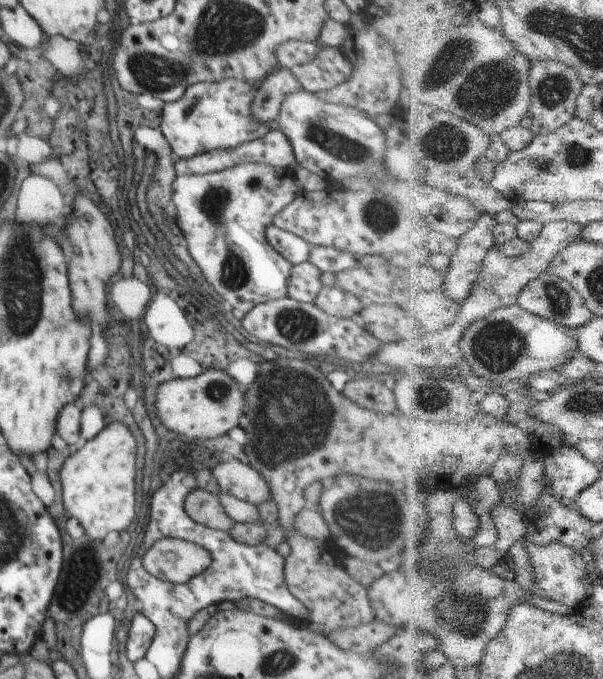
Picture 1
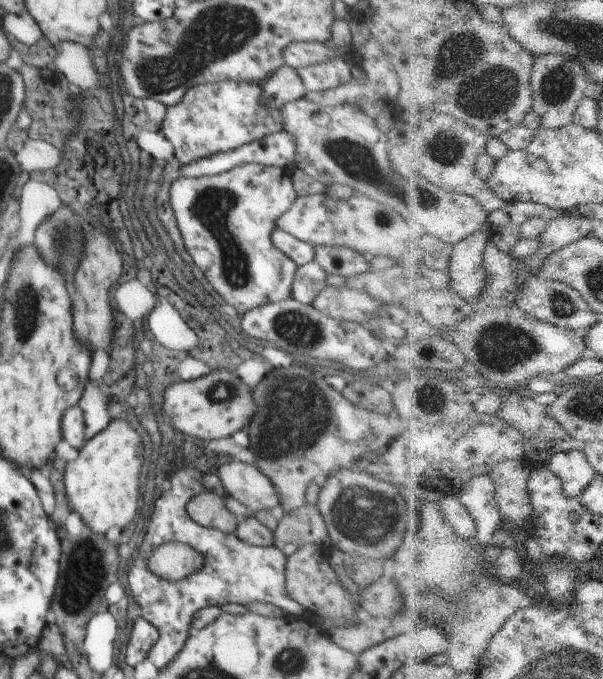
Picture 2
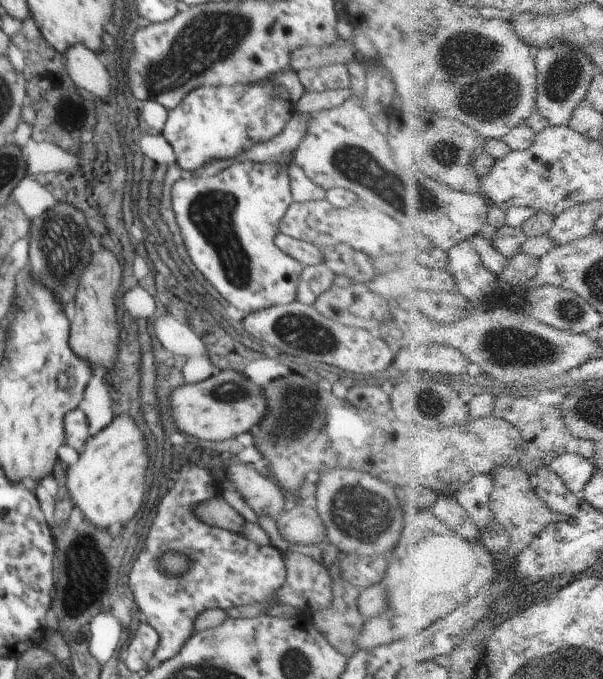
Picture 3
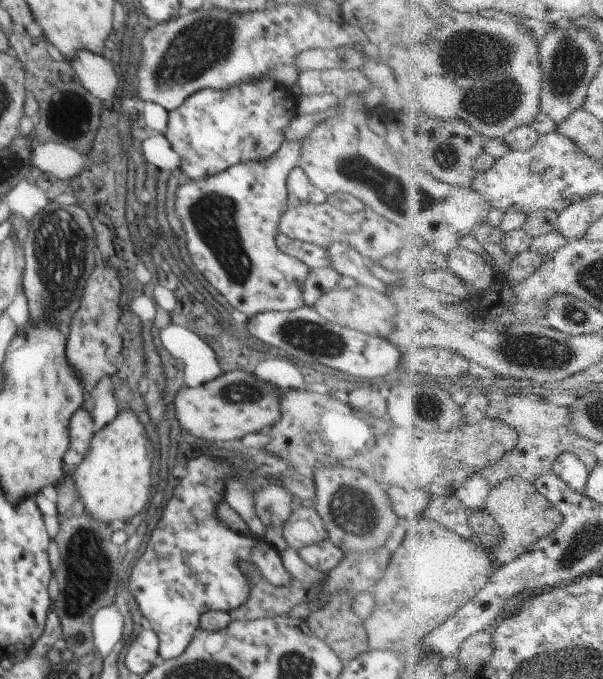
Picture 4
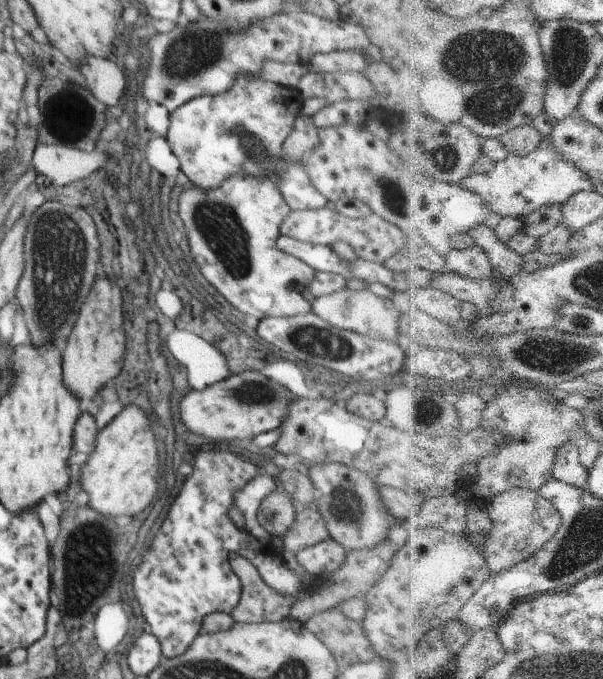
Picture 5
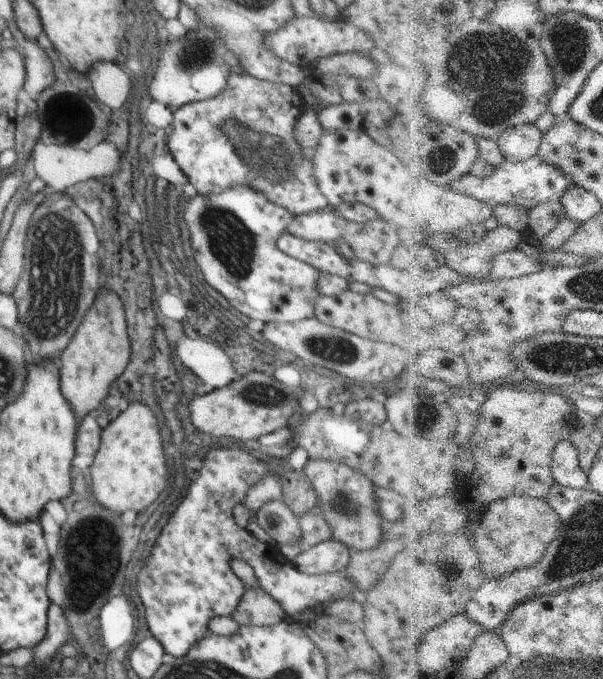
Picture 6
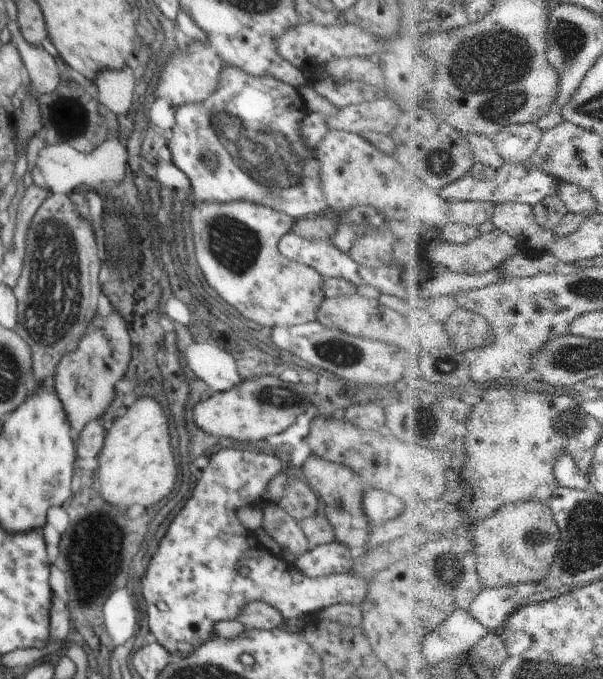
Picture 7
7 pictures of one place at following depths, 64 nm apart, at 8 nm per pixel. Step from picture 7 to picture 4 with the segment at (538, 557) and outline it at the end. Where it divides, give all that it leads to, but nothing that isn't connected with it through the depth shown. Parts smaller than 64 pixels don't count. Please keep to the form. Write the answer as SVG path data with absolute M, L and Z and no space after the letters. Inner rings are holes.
M520 476L508 478L493 489L486 511L501 527L504 541L491 549L494 562L500 569L521 559L531 551L540 540L545 540L558 531L564 524L564 514L552 504L545 495L538 491L536 485Z

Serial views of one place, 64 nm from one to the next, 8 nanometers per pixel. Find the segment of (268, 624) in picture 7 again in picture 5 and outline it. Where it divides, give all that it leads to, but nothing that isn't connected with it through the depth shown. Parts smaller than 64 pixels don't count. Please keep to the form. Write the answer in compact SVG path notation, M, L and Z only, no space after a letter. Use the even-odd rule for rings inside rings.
M234 556L230 565L243 587L242 598L230 615L235 623L279 622L289 618L293 602L290 595L272 590L246 557Z

